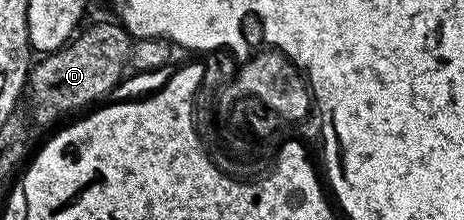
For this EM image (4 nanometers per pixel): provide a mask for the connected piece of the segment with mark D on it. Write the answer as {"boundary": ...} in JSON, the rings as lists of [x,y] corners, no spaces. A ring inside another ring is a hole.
{"boundary":[[[102,22],[91,30],[83,29],[62,49],[47,53],[33,63],[28,79],[28,98],[30,94],[30,114],[40,125],[46,126],[61,114],[104,97],[121,80],[122,69],[128,66],[132,36],[125,26],[114,22]]]}

